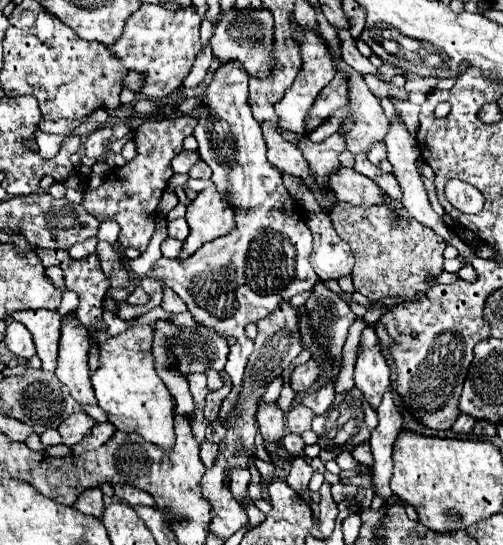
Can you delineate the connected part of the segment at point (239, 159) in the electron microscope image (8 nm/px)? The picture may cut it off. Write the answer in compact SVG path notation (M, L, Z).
M228 62L216 70L208 90L206 106L200 110L198 126L194 128L194 138L198 140L200 158L212 168L212 182L218 192L226 196L228 204L234 208L234 230L214 242L206 242L196 254L186 260L160 258L152 266L152 276L162 280L172 288L196 322L212 328L220 336L244 336L244 328L250 322L258 322L268 316L282 300L290 300L294 294L312 290L320 282L310 264L312 236L306 228L302 216L296 210L294 198L286 192L282 184L282 172L266 160L266 144L262 138L262 128L254 120L248 106L248 76L238 62Z

